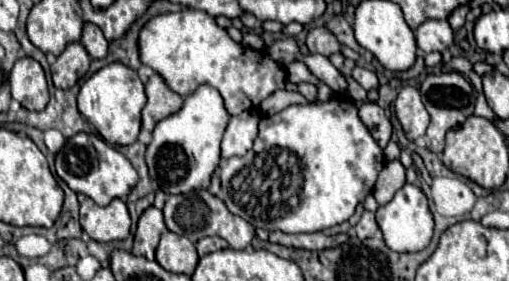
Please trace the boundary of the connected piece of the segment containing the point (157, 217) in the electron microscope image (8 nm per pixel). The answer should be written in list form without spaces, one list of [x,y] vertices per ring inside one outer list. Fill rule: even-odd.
[[[154,206],[146,208],[138,220],[132,254],[154,260],[154,250],[156,250],[160,234],[164,230],[166,230],[166,226],[164,226],[164,218],[162,218],[162,210],[158,210]]]

